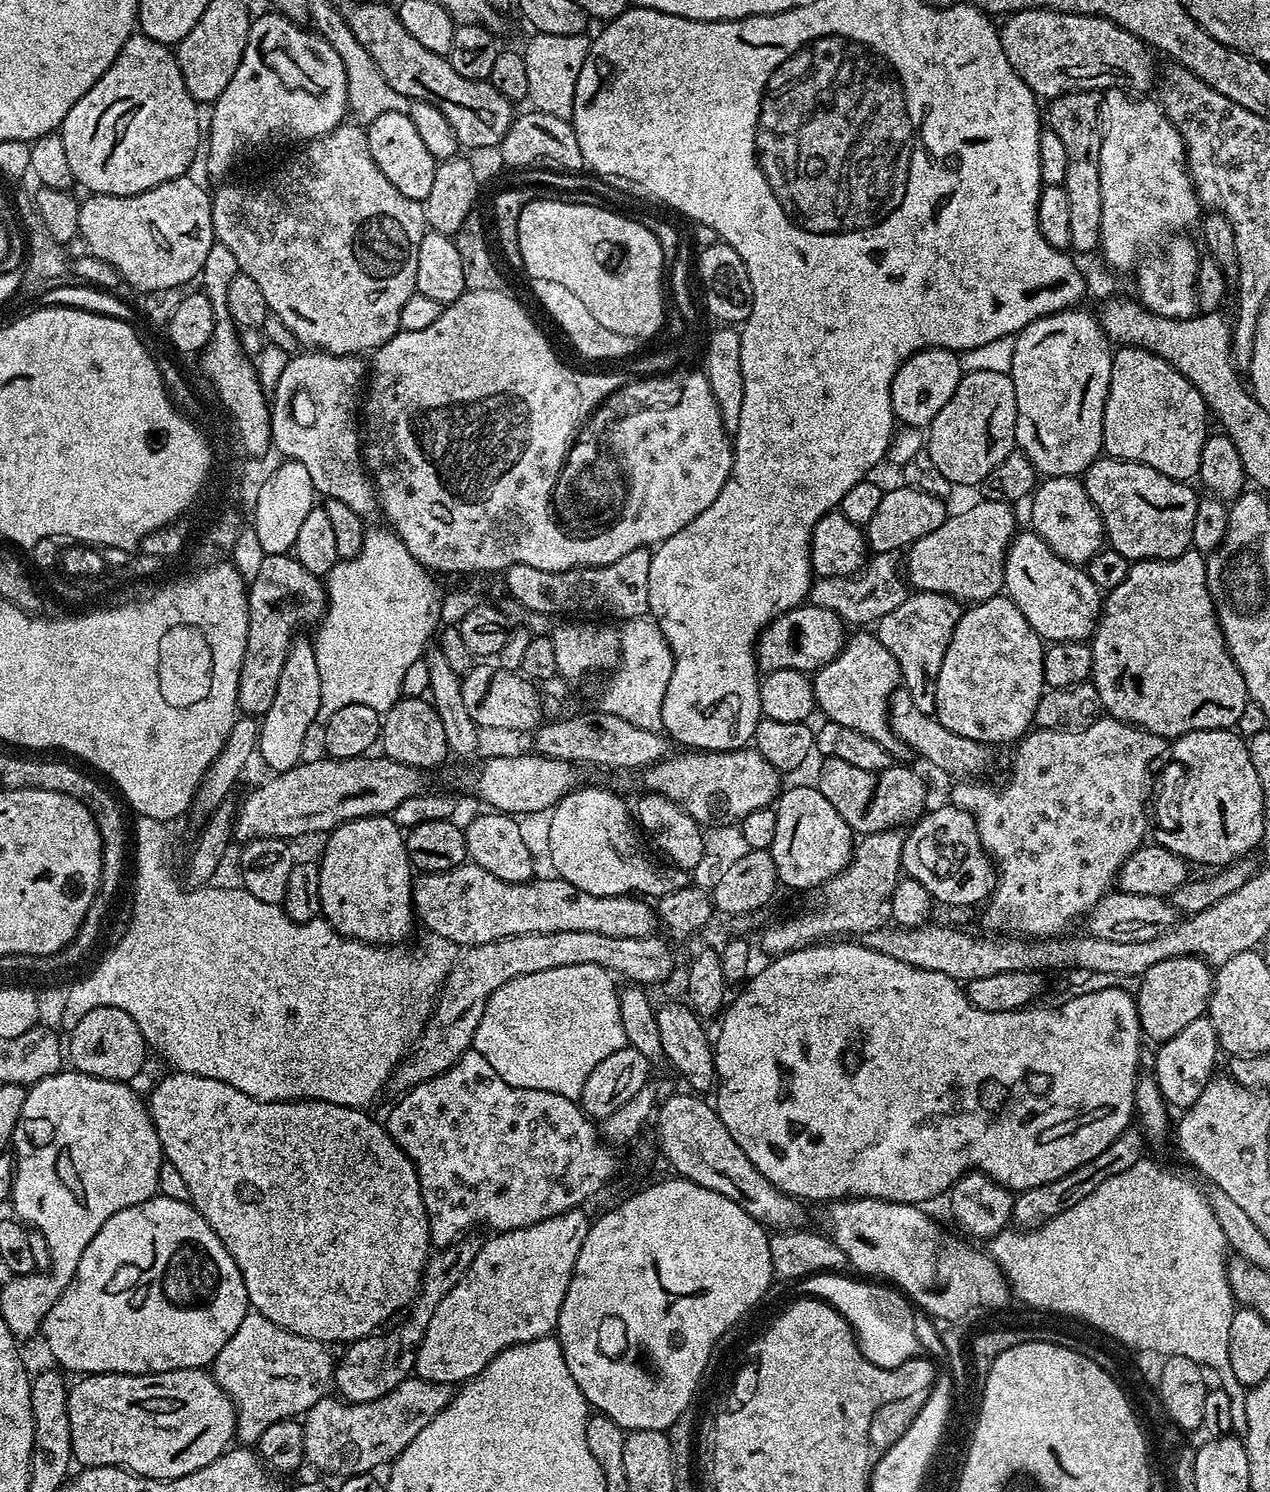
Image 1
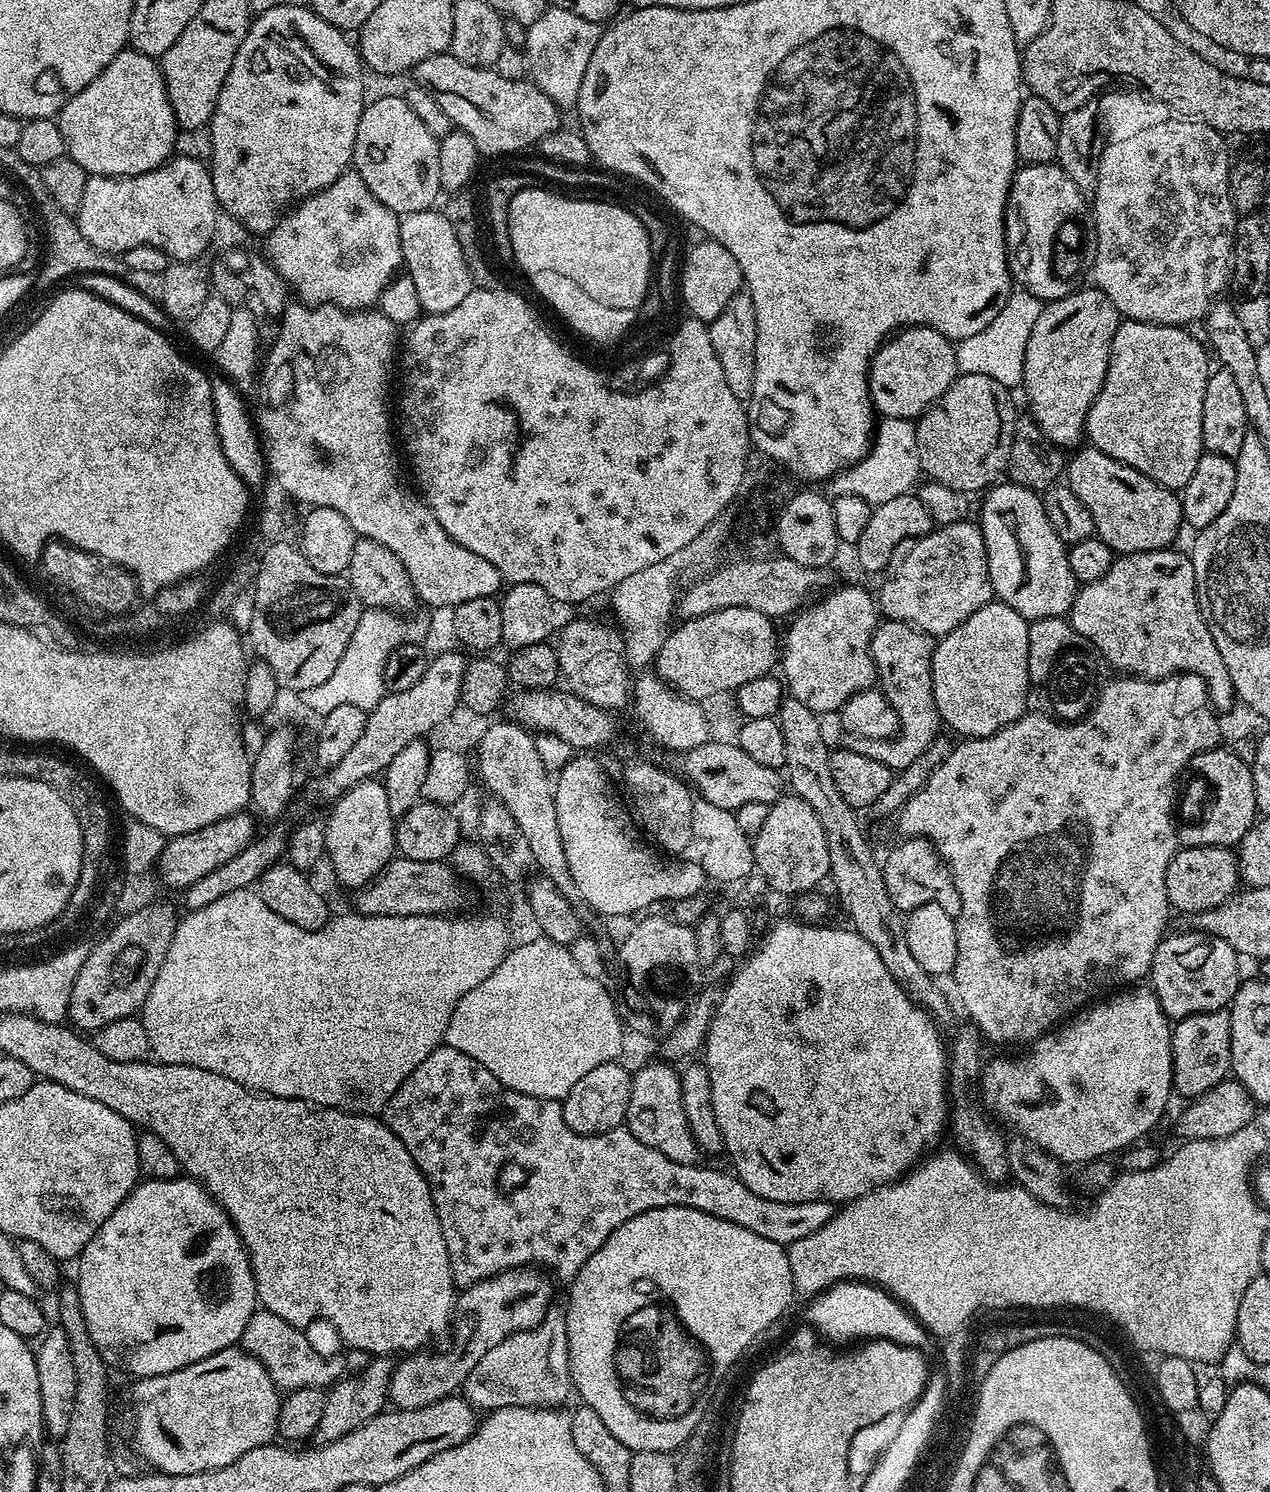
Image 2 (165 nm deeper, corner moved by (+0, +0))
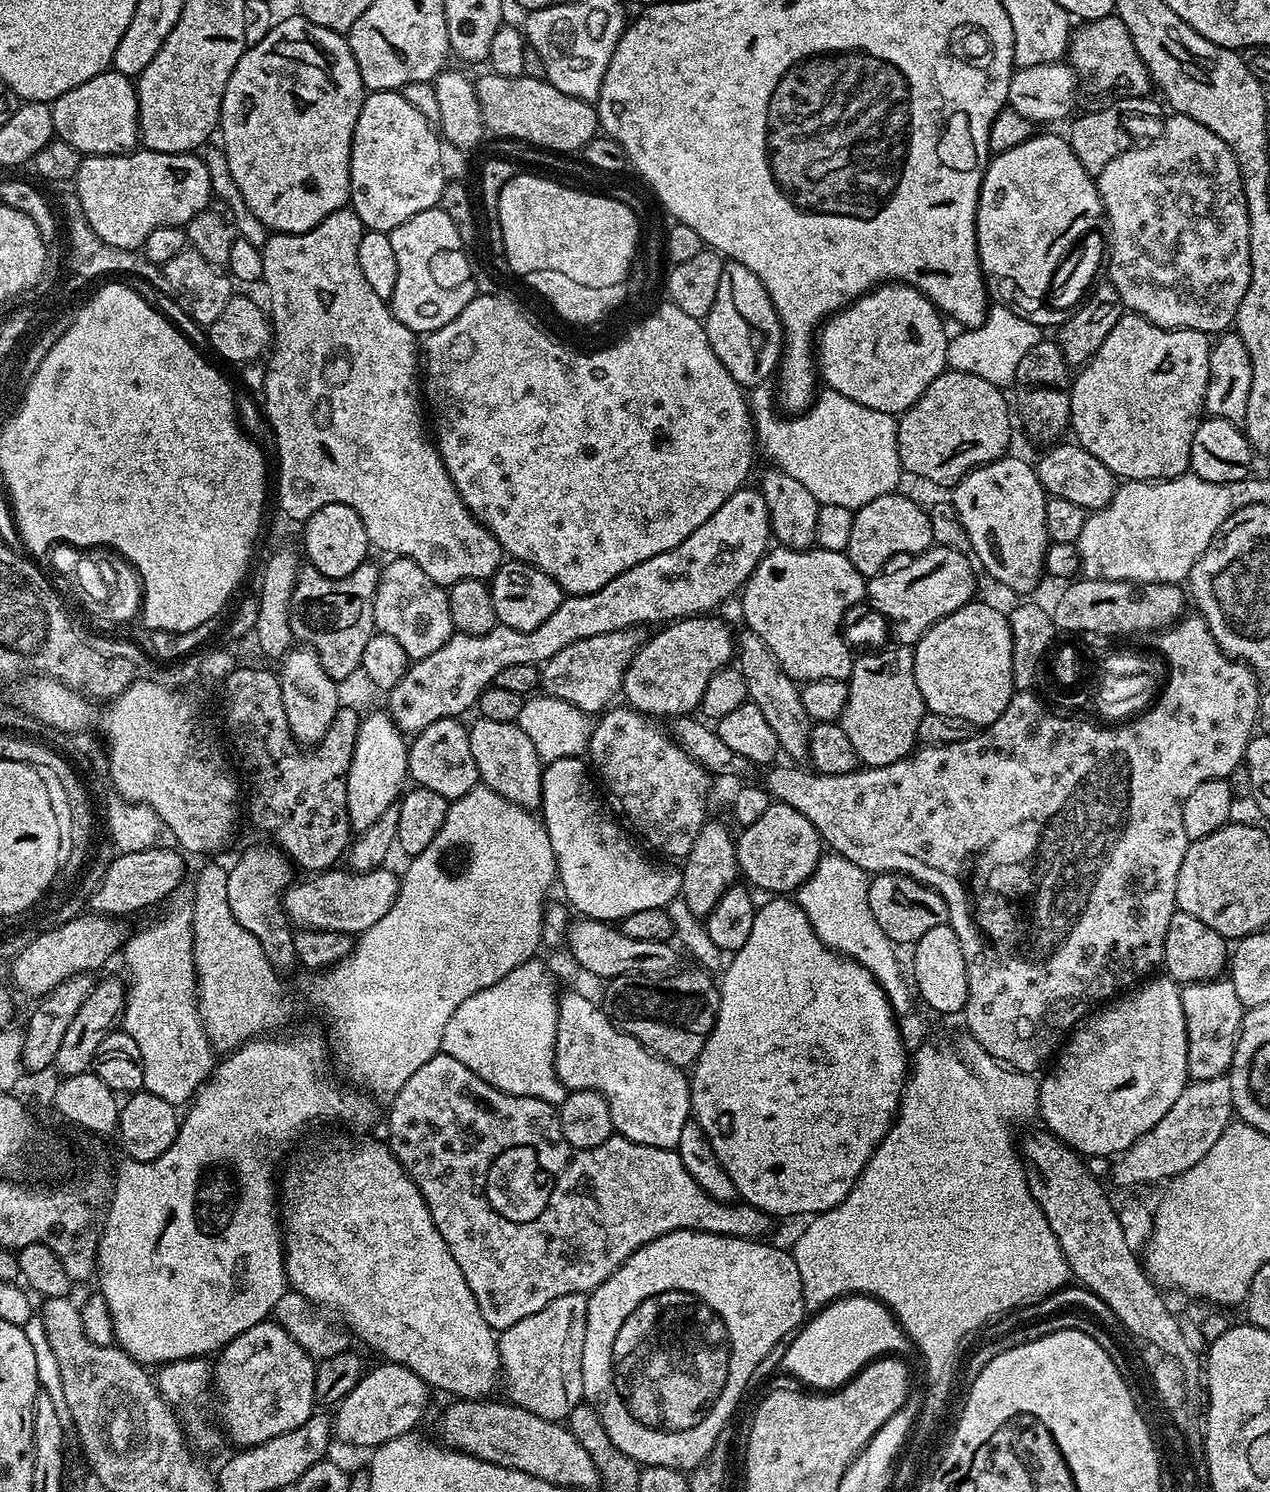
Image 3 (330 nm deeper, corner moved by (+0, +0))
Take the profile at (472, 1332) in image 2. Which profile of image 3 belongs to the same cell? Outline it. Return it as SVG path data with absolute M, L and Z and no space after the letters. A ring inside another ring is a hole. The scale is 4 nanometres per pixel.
M380 1362L377 1368L369 1367L354 1390L335 1405L336 1417L333 1415L330 1420L335 1439L356 1448L375 1450L394 1438L407 1436L423 1418L428 1408L428 1395L428 1383L406 1366Z

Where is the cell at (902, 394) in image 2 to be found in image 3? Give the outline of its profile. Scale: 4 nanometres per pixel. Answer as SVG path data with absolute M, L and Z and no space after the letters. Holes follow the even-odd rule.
M885 282L873 288L872 291L867 292L864 296L859 296L847 308L840 309L835 316L829 316L824 321L818 332L819 375L827 387L832 388L835 392L842 394L846 398L850 398L854 402L858 402L862 406L870 406L870 410L882 410L883 412L891 412L893 414L902 413L910 406L914 406L914 402L918 402L918 398L922 398L926 386L930 386L930 382L934 382L934 378L941 376L948 368L948 342L950 332L944 329L944 324L946 325L946 320L940 309L934 307L918 289L911 288L909 284Z

